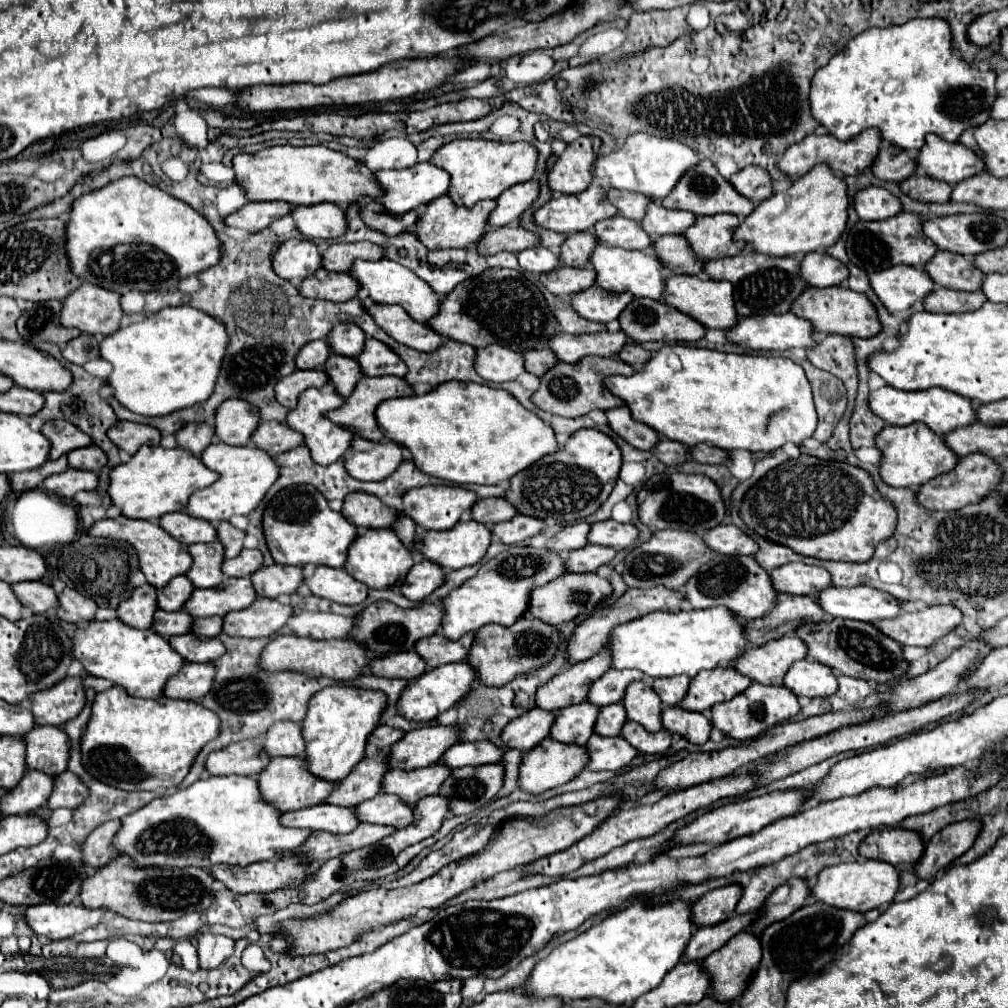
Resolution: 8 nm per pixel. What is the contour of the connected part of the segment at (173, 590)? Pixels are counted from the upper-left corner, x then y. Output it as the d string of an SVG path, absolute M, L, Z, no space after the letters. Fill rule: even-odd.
M186 576L172 578L162 590L158 590L156 604L160 610L166 610L166 612L180 610L184 606L184 602L190 598L192 590L194 590L194 586Z

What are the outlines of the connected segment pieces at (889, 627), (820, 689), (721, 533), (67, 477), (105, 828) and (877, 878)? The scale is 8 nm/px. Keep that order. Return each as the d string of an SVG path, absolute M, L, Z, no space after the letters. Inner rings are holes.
M934 604L920 612L906 612L898 618L876 620L874 626L902 646L930 646L942 634L958 626L958 622L962 622L962 612L958 612L958 608L950 604Z
M810 658L794 662L786 676L784 676L784 686L792 690L796 696L806 696L806 698L826 698L834 694L838 688L836 676L828 666L822 666Z
M720 524L714 530L708 530L704 534L704 542L710 550L728 556L752 556L754 550L758 550L754 540L734 524Z
M68 468L62 474L54 474L44 480L44 488L56 496L72 498L80 490L96 490L98 486L98 476L94 472L86 470L74 470Z
M110 820L100 824L82 844L82 862L88 868L98 868L104 866L106 862L110 862L110 858L114 858L114 850L110 850L110 838L114 838L114 834L118 832L120 822L118 820Z
M858 860L850 864L828 866L826 870L822 870L812 884L812 894L830 906L848 908L854 912L868 912L882 904L890 904L894 900L894 894L898 892L898 886L900 870L896 866L880 860Z

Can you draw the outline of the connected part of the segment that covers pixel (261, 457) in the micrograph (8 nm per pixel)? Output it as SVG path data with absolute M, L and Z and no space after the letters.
M222 442L210 444L202 456L202 464L218 474L218 480L204 488L198 490L190 496L186 514L194 518L202 518L206 522L218 522L218 520L228 520L232 514L250 514L258 506L258 502L264 498L266 490L274 484L278 478L278 464L260 448L254 448L254 444L248 446L226 446Z

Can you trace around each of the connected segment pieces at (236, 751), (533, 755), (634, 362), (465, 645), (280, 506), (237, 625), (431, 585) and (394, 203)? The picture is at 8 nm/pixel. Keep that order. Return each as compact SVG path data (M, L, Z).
M246 740L230 744L218 752L210 752L204 768L210 776L258 776L268 762L270 758L258 750L258 744L254 740Z
M544 738L534 750L526 752L520 762L520 774L518 774L518 788L528 794L540 794L550 788L562 786L570 782L580 770L586 766L586 750L584 746L562 746L560 742L554 742L552 738Z
M626 344L620 352L618 352L618 358L634 368L642 368L646 364L646 360L650 358L650 354L642 348L642 346L636 346L636 344Z
M440 634L422 638L416 642L414 650L422 656L428 668L444 666L446 662L464 662L472 646L472 634L464 634L460 640L446 640Z
M310 484L280 490L272 498L272 504L268 502L264 508L262 530L272 558L281 565L322 564L342 568L346 562L346 550L356 538L356 528L340 512L330 510L326 498Z
M256 598L252 606L224 616L222 632L240 638L262 638L278 632L292 616L292 608L278 600Z
M418 562L410 568L406 574L406 580L400 586L400 594L408 600L424 600L428 594L432 594L444 578L444 570L440 566L434 566L432 562Z
M432 162L416 164L404 170L378 170L374 172L374 176L376 176L376 184L382 188L382 196L374 200L380 202L384 210L390 214L404 214L410 210L418 210L426 202L432 202L434 198L446 194L450 184L450 176L442 168L434 168Z

